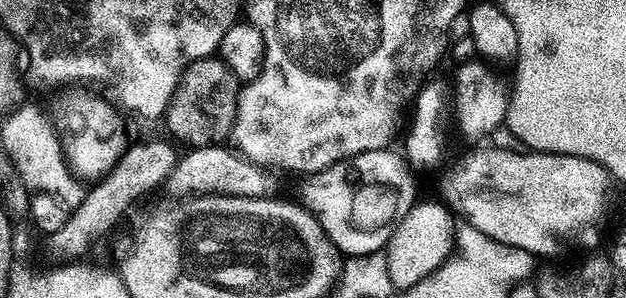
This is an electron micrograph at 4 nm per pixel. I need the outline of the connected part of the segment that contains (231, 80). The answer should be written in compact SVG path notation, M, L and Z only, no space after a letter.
M211 56L195 62L182 75L178 91L164 115L164 123L175 134L173 137L191 142L194 148L225 143L233 135L234 121L238 116L240 81L237 76L221 57Z

